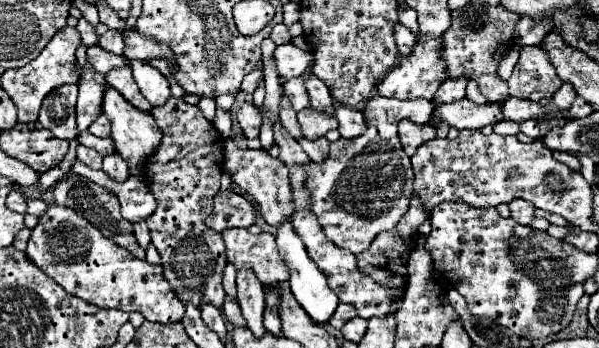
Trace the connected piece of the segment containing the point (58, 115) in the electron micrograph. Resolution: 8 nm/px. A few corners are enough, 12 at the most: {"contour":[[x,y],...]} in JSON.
{"contour":[[77,86],[51,90],[39,122],[57,138],[79,136],[75,124]]}

